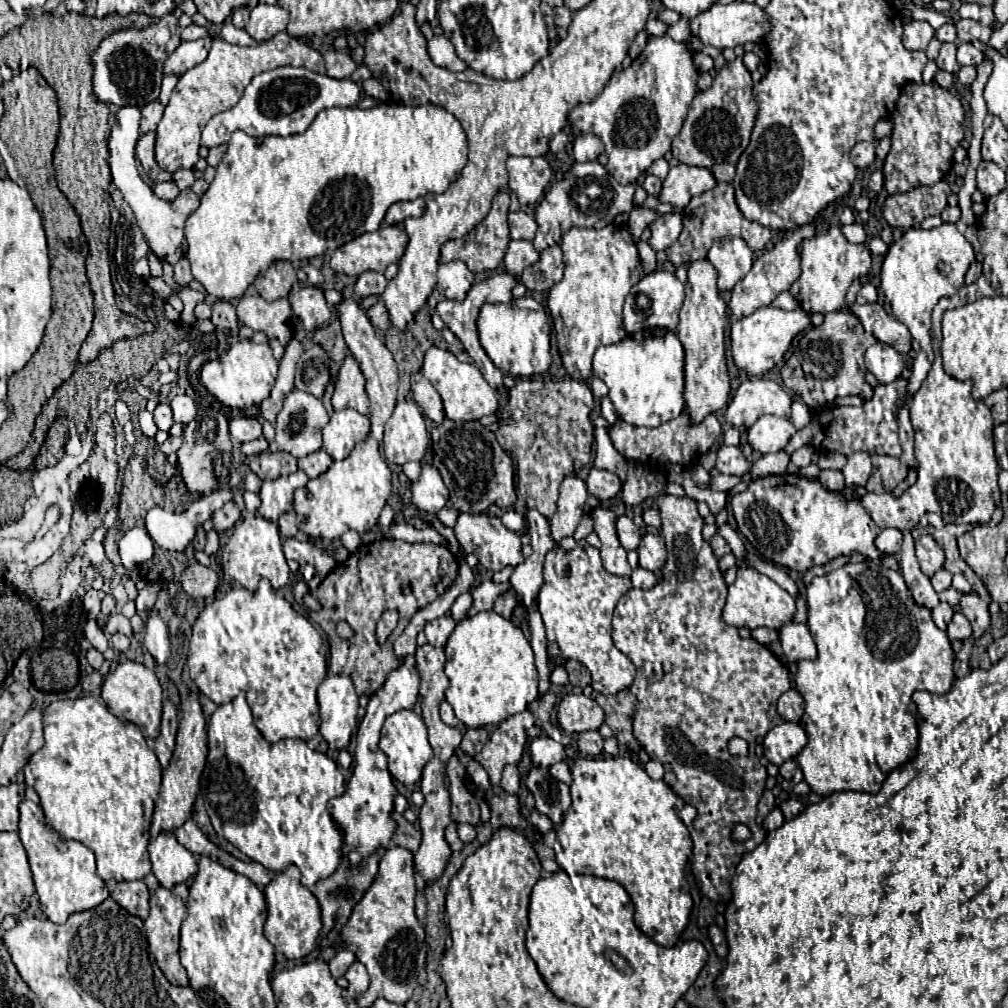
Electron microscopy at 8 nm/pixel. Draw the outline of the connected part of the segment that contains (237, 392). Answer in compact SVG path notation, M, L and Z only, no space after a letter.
M240 340L230 346L230 350L214 362L206 362L200 370L200 382L212 392L224 406L248 408L260 404L268 398L278 372L278 360L272 356L268 344L256 344L252 340Z

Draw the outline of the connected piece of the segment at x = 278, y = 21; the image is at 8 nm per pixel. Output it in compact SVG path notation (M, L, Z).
M258 4L250 12L250 20L246 24L246 32L256 40L270 40L274 34L286 30L288 24L288 12L280 6L270 6L270 4Z

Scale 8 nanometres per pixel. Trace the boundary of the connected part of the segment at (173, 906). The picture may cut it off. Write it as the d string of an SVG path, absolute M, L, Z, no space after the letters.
M176 884L172 888L158 888L150 896L150 916L144 920L146 938L150 944L150 952L156 958L156 964L164 972L164 976L176 984L176 986L188 986L186 970L180 966L178 958L178 940L180 940L180 924L186 918L186 900L188 900L188 888L186 884Z

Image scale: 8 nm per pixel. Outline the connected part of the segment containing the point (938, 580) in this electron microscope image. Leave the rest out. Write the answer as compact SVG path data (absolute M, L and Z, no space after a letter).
M940 568L934 576L932 576L932 586L936 592L942 592L946 588L950 588L950 582L952 582L952 574L944 568Z

